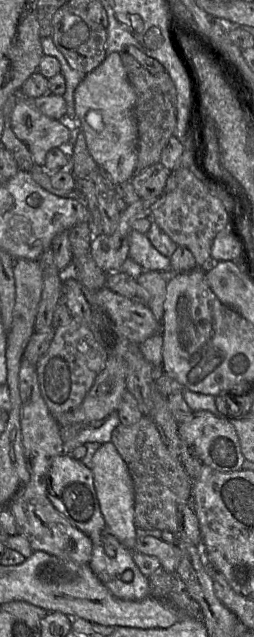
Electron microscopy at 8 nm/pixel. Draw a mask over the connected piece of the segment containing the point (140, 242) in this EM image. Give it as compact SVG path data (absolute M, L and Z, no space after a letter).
M136 230L129 235L129 256L119 271L137 278L144 271L170 271L170 259L161 254L147 238Z

